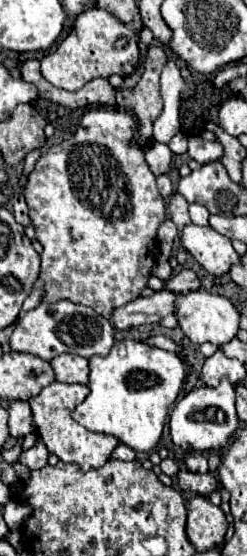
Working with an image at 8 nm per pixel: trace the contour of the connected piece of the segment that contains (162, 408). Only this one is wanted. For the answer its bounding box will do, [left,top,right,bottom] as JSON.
[71,339,187,453]

